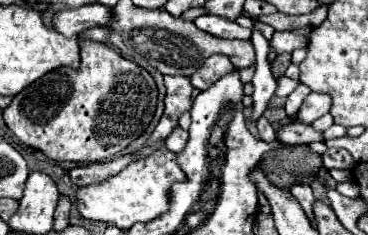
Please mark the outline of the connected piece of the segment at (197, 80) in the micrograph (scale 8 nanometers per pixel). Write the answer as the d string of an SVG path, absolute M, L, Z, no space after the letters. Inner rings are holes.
M211 55L193 75L191 75L191 83L195 89L203 91L205 87L211 87L211 83L219 81L223 75L227 75L233 67L233 63L225 57L225 55Z

